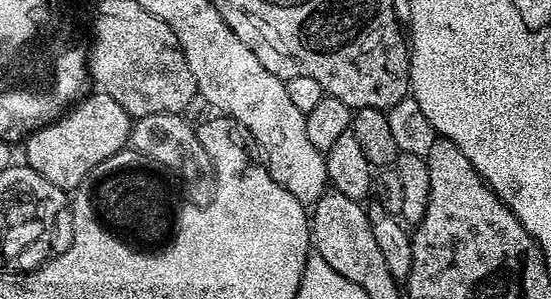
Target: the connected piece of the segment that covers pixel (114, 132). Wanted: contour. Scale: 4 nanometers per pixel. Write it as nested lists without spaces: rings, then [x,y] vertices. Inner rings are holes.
[[[101,91],[91,92],[82,98],[77,105],[66,110],[65,115],[43,129],[37,129],[25,138],[25,164],[30,166],[36,175],[44,175],[48,183],[67,191],[77,190],[78,184],[100,163],[123,152],[130,140],[132,118],[112,95]]]

